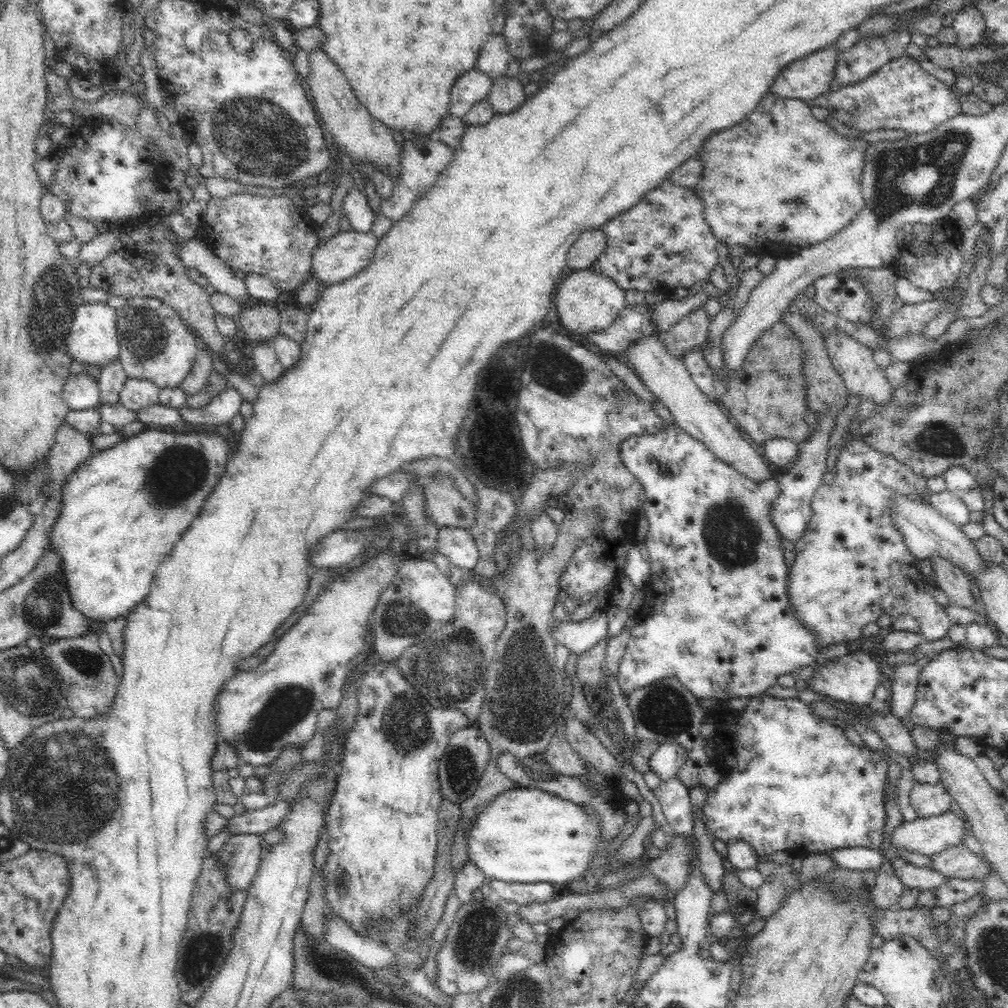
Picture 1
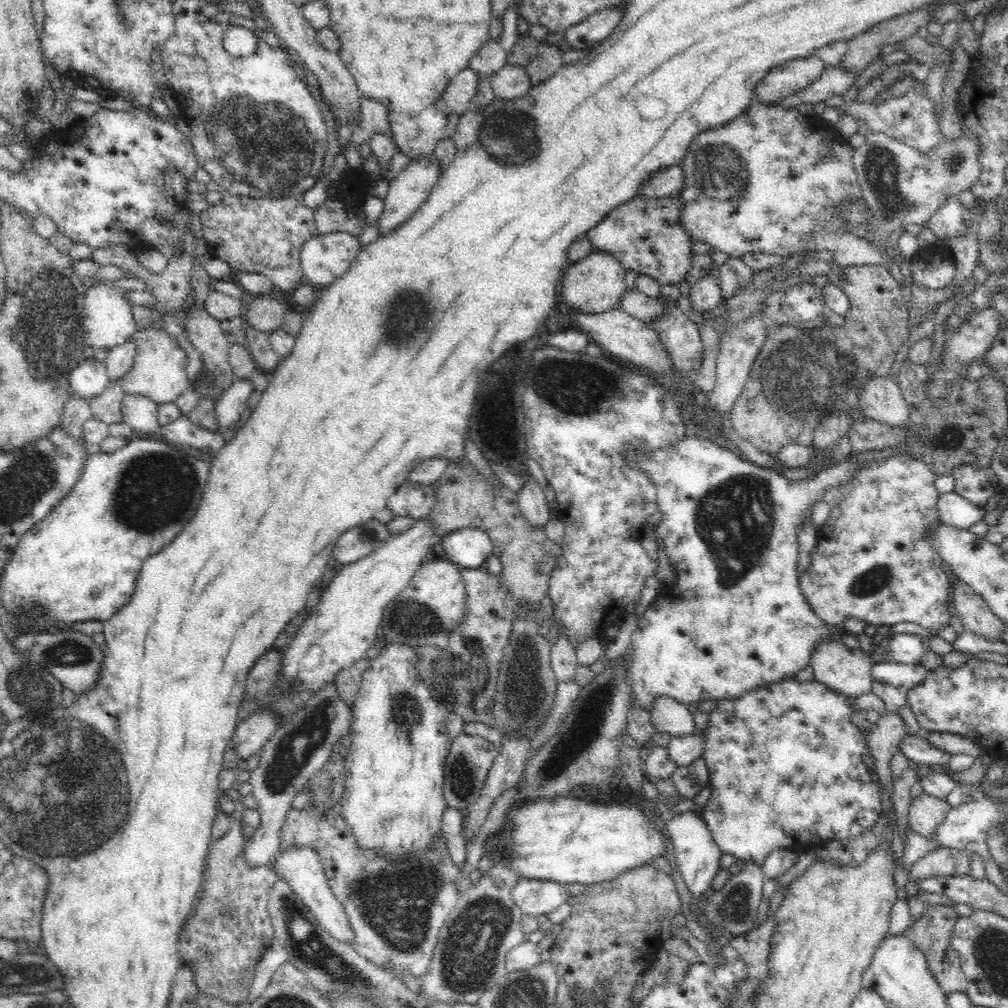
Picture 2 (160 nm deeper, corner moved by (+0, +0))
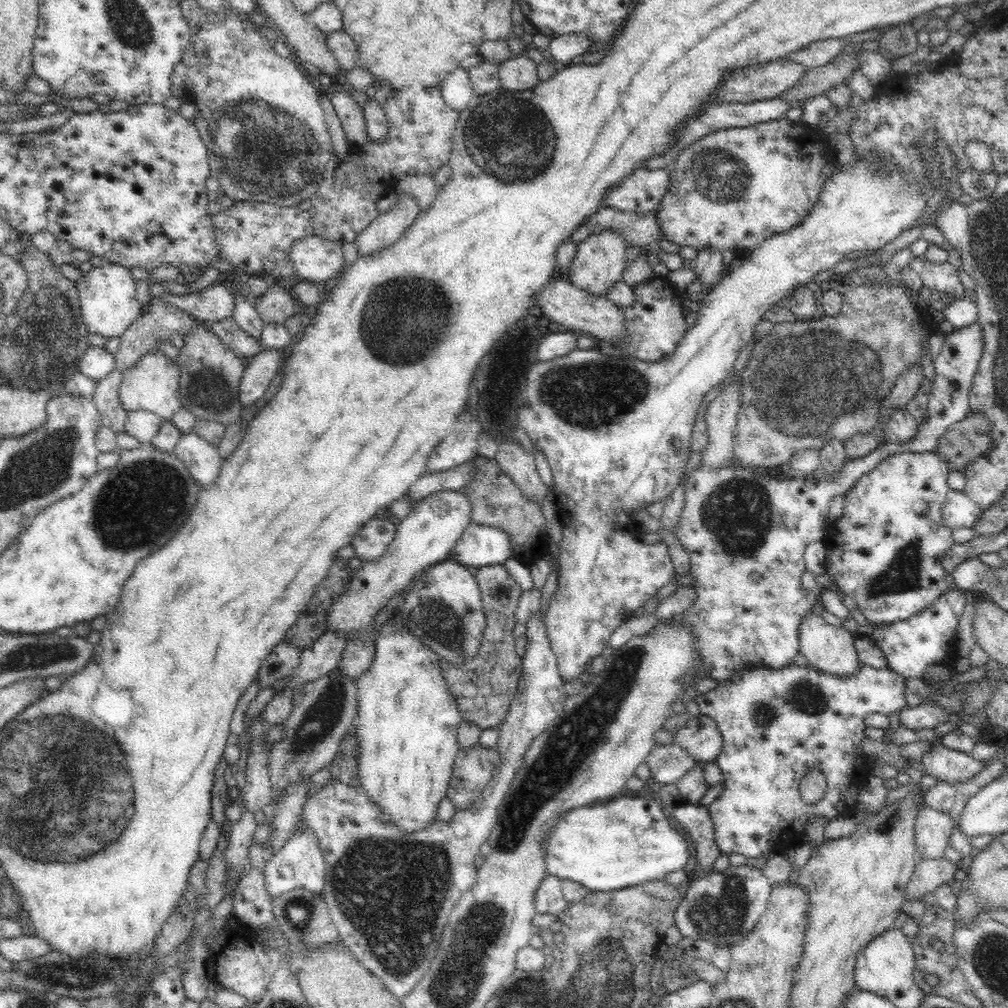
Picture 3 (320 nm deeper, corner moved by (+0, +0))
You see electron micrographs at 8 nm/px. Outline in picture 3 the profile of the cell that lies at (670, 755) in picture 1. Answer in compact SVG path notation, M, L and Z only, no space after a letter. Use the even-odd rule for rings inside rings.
M700 713L676 731L675 742L703 763L715 760L722 748L723 736L714 719Z

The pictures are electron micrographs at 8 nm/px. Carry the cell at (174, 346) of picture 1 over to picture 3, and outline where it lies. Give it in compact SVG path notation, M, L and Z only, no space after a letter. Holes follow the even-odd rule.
M161 351L144 355L133 367L122 373L118 403L126 409L126 412L150 411L163 421L170 421L173 414L181 407L178 364L172 363Z

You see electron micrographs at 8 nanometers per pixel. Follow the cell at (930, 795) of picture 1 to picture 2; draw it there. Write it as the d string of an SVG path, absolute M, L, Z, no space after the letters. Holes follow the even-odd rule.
M923 792L910 804L909 824L920 836L935 840L936 827L946 818L950 810L948 802L937 800Z

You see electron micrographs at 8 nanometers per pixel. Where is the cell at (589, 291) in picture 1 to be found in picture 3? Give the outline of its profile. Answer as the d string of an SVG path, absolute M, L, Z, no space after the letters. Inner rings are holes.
M602 228L591 238L586 238L577 244L576 254L572 261L567 278L574 286L583 288L596 296L604 294L606 288L610 288L616 281L622 278L622 272L626 268L627 244L619 232L613 228Z

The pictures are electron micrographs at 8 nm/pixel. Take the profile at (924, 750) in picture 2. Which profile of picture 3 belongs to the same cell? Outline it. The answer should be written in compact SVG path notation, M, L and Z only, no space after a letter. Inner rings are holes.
M942 744L928 750L921 764L926 775L955 787L972 780L986 768L984 760L976 759L971 753L950 750Z

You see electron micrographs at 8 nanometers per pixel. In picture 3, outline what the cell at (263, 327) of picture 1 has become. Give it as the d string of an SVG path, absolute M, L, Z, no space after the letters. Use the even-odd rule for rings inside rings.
M277 281L270 283L266 292L257 299L255 307L265 324L284 324L296 314L296 302L292 294Z

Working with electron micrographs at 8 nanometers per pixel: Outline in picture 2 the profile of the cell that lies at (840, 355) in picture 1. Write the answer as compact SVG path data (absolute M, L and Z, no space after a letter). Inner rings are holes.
M891 376L872 377L860 384L859 408L869 419L890 427L903 427L909 421L909 404Z

